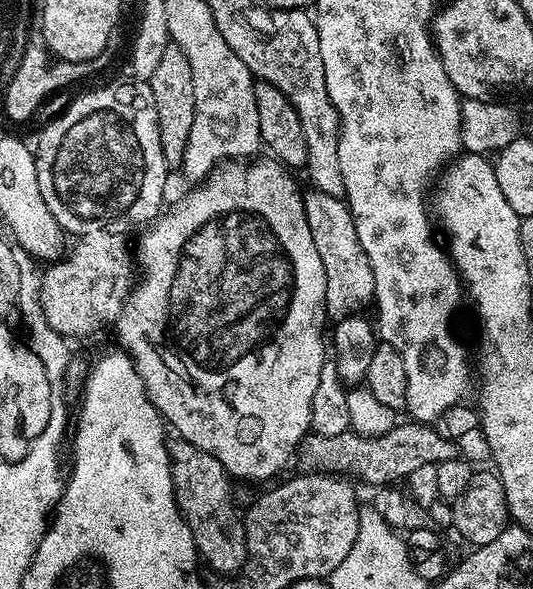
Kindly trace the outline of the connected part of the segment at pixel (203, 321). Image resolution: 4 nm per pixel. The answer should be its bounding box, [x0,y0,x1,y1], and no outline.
[116,159,328,481]

